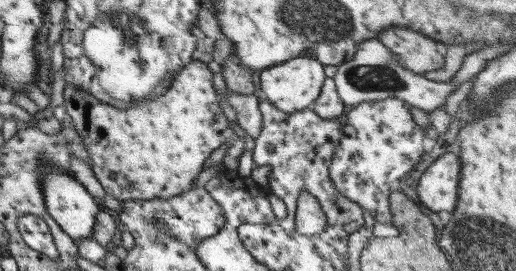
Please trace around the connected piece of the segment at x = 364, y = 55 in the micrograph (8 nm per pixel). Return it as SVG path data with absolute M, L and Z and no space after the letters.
M377 39L363 40L357 44L358 50L351 60L343 61L336 66L336 73L332 76L333 82L341 102L347 107L357 105L365 101L385 100L387 97L399 97L409 106L420 108L426 113L433 112L437 108L445 106L448 93L453 92L471 76L477 74L487 61L496 57L490 47L465 55L461 67L445 82L435 82L425 79L422 74L413 73L403 68L395 54L387 50Z

